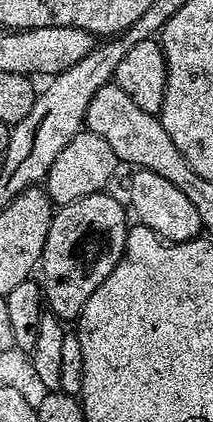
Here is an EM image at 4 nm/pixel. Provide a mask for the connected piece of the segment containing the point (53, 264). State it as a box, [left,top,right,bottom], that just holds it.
[38,191,130,320]

